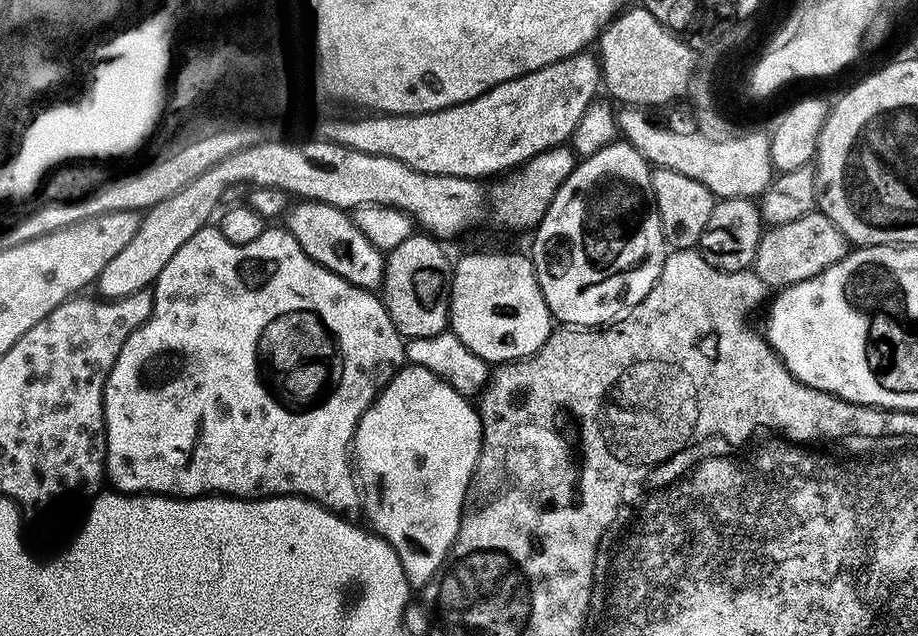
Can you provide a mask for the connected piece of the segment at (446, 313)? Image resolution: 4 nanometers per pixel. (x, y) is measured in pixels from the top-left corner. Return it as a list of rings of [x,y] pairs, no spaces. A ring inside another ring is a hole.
[[[414,234],[402,242],[402,246],[394,246],[394,250],[384,258],[384,282],[382,299],[390,314],[390,322],[400,331],[400,335],[413,340],[414,338],[434,338],[434,334],[449,331],[452,318],[452,269],[453,257],[444,253],[439,239],[431,234]]]

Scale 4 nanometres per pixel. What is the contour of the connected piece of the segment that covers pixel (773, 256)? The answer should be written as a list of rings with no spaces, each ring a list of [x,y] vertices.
[[[817,210],[806,214],[806,218],[786,222],[786,226],[768,228],[758,242],[758,254],[752,268],[769,289],[779,290],[822,274],[830,266],[845,260],[849,251],[850,242],[842,230],[838,230],[838,226],[834,226],[824,212]]]

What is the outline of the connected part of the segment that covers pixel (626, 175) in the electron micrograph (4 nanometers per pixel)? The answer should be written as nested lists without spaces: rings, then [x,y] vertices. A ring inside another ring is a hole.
[[[625,140],[583,157],[559,187],[546,214],[536,225],[530,255],[543,297],[553,319],[569,327],[601,327],[636,305],[650,292],[661,273],[668,247],[654,198],[651,165]]]

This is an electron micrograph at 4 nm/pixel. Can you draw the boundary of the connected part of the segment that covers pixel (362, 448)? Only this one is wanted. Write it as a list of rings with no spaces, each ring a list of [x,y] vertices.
[[[417,364],[401,368],[381,390],[376,401],[360,415],[352,447],[354,468],[366,493],[362,512],[366,520],[368,516],[371,531],[381,536],[398,554],[398,562],[402,562],[402,570],[413,589],[423,589],[424,585],[437,579],[436,571],[445,567],[450,546],[461,532],[462,502],[480,457],[483,438],[480,413],[473,401]]]

